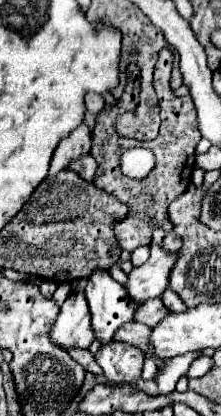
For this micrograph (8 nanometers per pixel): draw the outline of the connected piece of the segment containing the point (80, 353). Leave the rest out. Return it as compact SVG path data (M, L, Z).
M72 347L68 353L70 353L70 357L72 357L74 361L78 361L86 371L90 371L90 373L94 373L94 375L102 375L102 369L98 367L98 363L94 361L94 355L92 355L88 349Z

